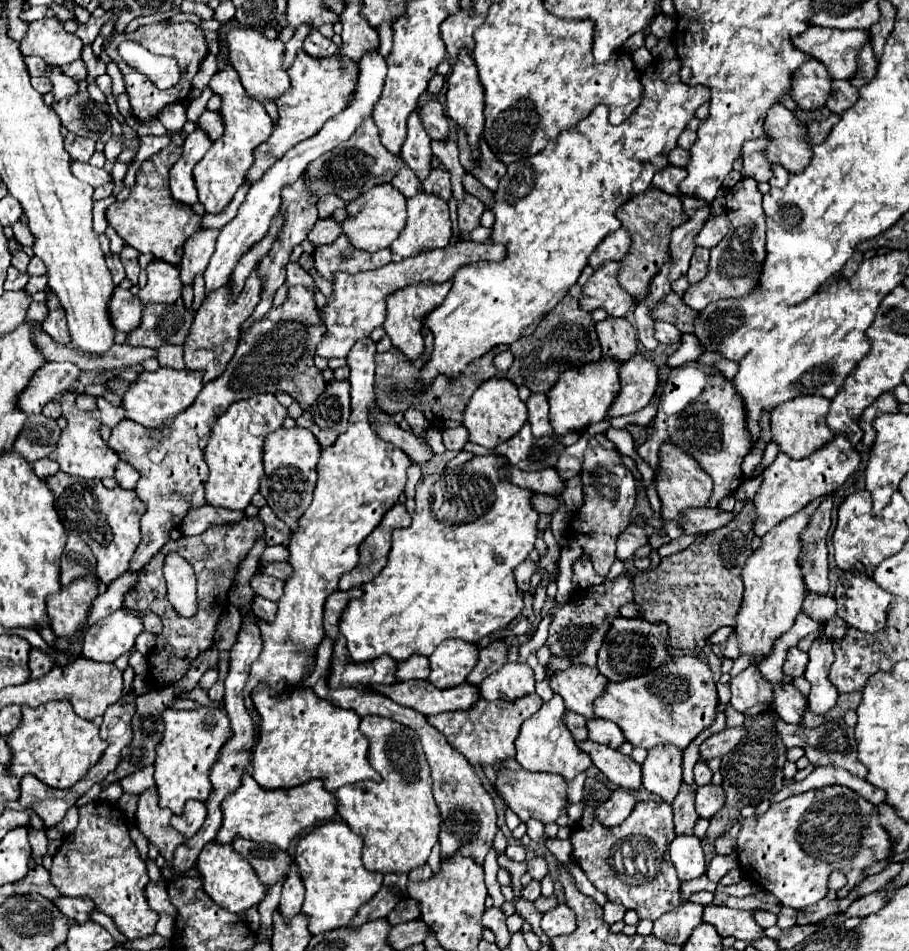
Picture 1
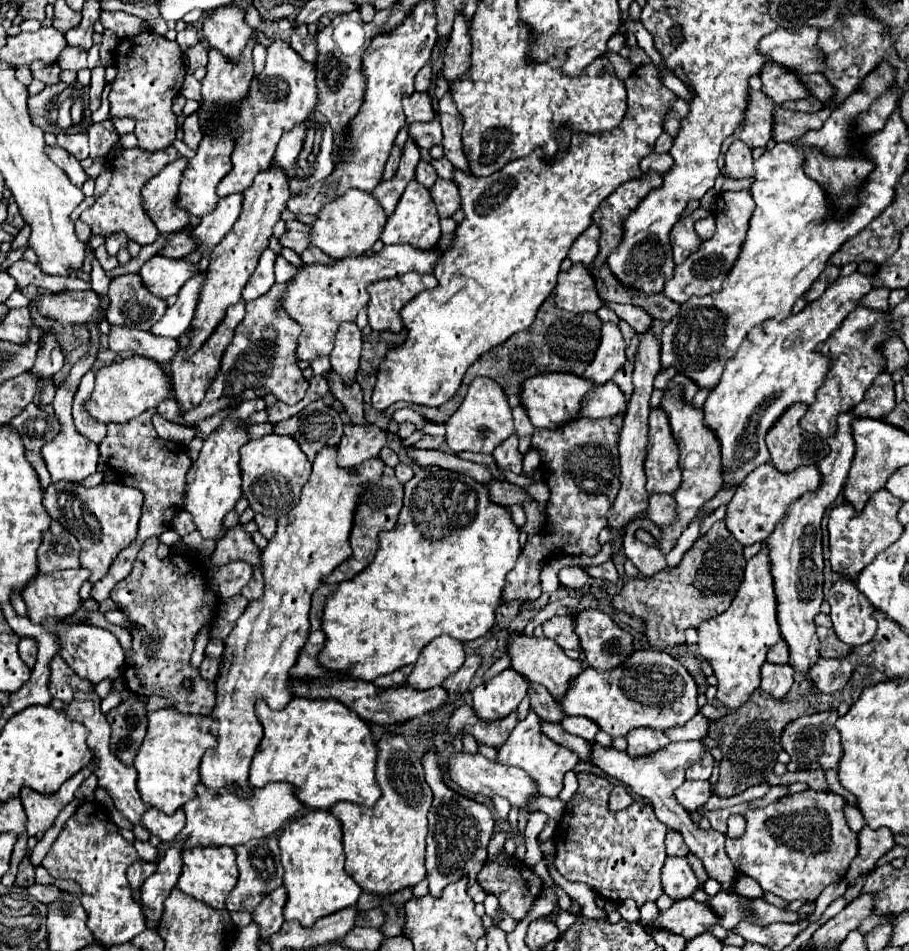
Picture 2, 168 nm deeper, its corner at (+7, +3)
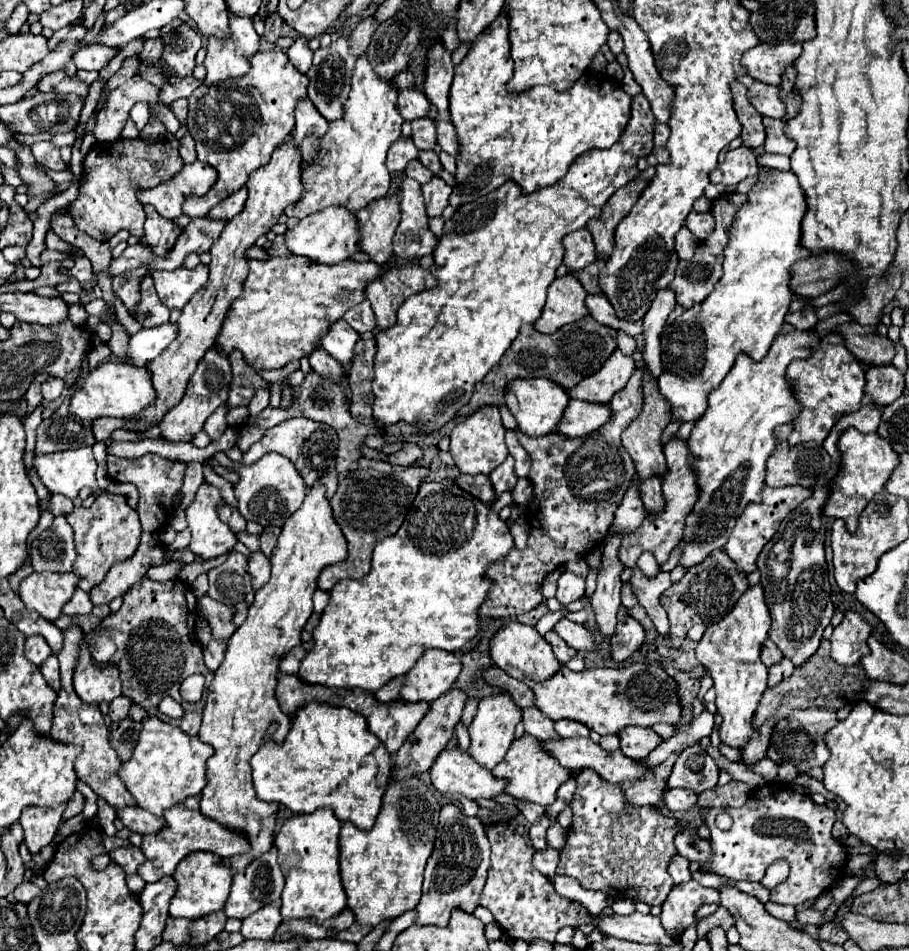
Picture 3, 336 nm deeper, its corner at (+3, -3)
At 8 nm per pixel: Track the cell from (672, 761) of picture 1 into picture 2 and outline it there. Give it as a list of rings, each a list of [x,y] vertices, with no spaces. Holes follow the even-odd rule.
[[[648,727],[632,729],[632,733],[626,735],[626,741],[628,741],[626,753],[630,757],[640,757],[644,753],[654,753],[656,749],[662,749],[664,745],[670,743],[668,737],[662,731],[648,729]]]

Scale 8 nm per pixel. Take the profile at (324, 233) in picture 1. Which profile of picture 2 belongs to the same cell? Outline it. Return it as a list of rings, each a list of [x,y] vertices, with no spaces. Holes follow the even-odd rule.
[[[286,221],[286,231],[284,235],[278,239],[278,243],[282,247],[288,247],[296,253],[302,253],[308,247],[308,237],[304,237],[304,233],[308,233],[308,225],[300,223],[300,221]]]

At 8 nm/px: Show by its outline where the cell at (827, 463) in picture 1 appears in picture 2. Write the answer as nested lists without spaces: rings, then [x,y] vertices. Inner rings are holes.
[[[772,463],[760,465],[744,479],[744,485],[740,485],[728,503],[726,509],[726,529],[736,537],[736,541],[746,547],[752,543],[764,543],[768,539],[768,533],[772,533],[776,521],[784,517],[788,505],[802,497],[802,493],[814,491],[820,487],[820,471],[814,465],[812,469],[796,469],[796,473],[776,473],[772,469]]]

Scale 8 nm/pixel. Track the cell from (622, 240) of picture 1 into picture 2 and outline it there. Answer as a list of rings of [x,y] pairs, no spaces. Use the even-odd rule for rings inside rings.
[[[590,225],[574,243],[572,249],[568,251],[568,259],[572,263],[582,263],[590,265],[598,253],[598,239],[600,239],[600,229],[596,225]]]

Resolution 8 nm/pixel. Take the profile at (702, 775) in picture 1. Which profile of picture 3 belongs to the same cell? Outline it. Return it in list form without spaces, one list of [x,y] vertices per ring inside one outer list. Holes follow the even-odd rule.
[[[688,747],[680,753],[678,761],[668,779],[668,787],[684,787],[694,793],[716,787],[718,783],[718,765],[716,761],[700,747]]]

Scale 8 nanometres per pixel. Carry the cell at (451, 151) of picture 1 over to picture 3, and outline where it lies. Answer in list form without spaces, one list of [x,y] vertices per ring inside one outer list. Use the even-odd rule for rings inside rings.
[[[430,117],[412,121],[412,141],[420,151],[434,149],[436,143],[436,123]]]

